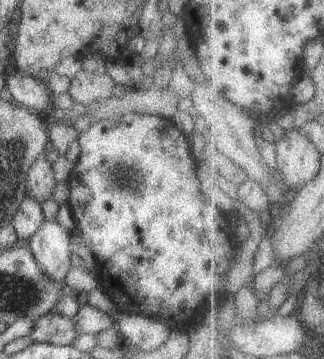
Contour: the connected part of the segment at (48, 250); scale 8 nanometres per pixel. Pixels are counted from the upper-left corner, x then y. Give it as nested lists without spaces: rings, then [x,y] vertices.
[[[44,219],[44,223],[41,223],[37,232],[26,243],[41,270],[63,285],[66,274],[72,267],[70,235],[56,219]]]

